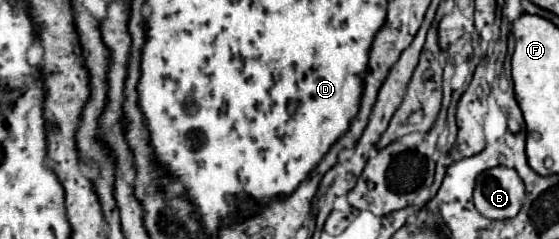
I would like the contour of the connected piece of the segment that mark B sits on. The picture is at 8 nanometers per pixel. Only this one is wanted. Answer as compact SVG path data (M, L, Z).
M493 167L477 177L473 203L487 219L511 219L525 199L525 185L515 169Z

